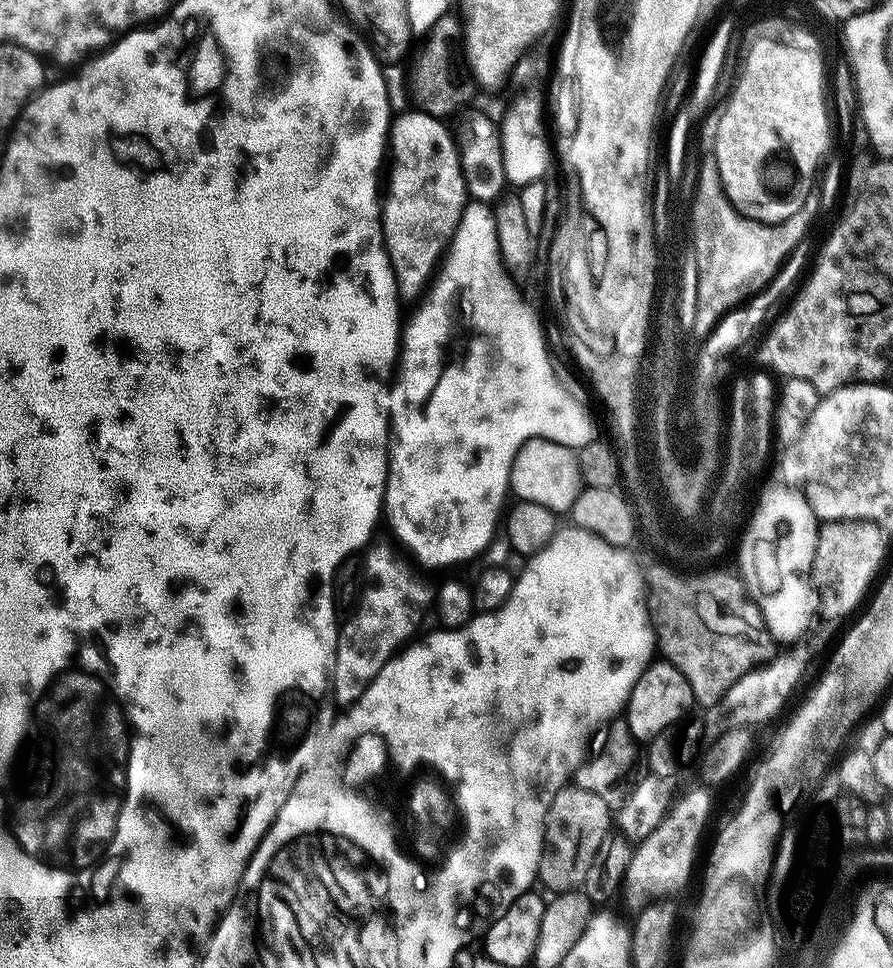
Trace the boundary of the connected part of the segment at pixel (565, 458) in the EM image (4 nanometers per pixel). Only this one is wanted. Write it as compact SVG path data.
M534 438L527 440L518 450L510 470L510 492L517 501L538 502L557 514L567 513L582 491L582 479L573 449L562 446L557 440Z

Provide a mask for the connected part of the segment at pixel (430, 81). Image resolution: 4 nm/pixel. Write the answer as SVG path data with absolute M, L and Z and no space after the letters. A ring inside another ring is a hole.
M447 14L438 18L433 28L423 37L424 45L416 56L416 65L410 77L410 96L415 107L437 118L449 118L459 108L464 108L478 93L476 77L468 66L467 59L456 53L458 41L464 35L464 26L459 15Z

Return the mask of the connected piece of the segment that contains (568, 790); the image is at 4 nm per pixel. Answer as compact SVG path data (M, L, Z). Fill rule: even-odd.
M565 786L554 794L550 802L548 817L544 823L544 849L540 855L539 883L549 888L549 893L559 894L579 889L584 883L590 866L601 855L600 847L608 836L608 831L614 828L614 812L608 809L609 801L590 790L582 790L575 786Z

